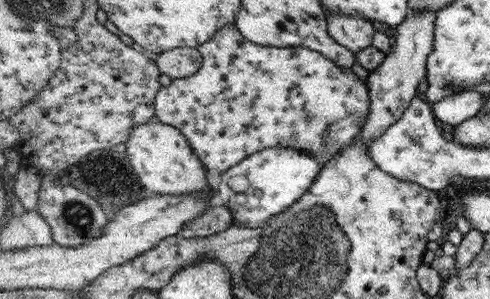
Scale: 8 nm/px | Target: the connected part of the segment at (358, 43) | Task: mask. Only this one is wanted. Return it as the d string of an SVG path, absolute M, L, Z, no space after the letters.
M330 16L328 18L328 33L332 38L355 54L362 49L373 46L375 29L373 23L357 16Z

